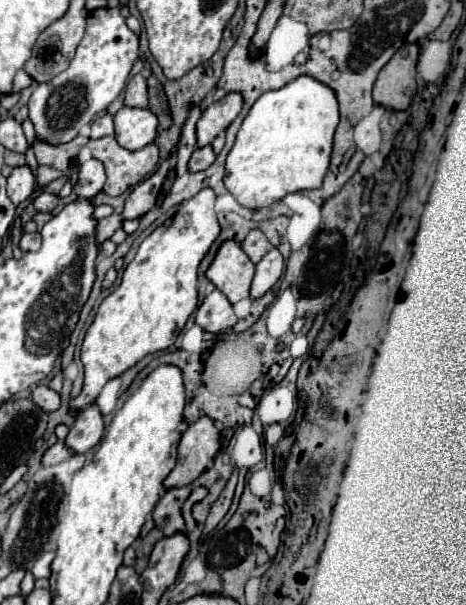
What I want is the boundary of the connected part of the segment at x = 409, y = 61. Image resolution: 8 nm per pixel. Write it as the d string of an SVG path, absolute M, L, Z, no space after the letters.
M407 43L389 59L389 63L379 71L379 77L373 87L375 103L403 111L409 107L417 83L415 83L415 65L417 65L419 45Z

